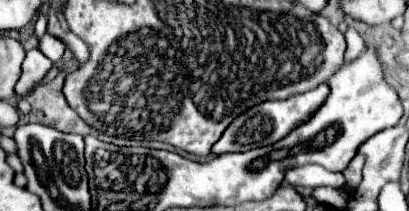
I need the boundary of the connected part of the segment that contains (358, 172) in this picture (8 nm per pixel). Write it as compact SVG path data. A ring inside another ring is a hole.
M356 154L350 161L348 167L343 171L343 175L348 185L357 188L360 184L364 162L365 157L363 157L363 155Z

